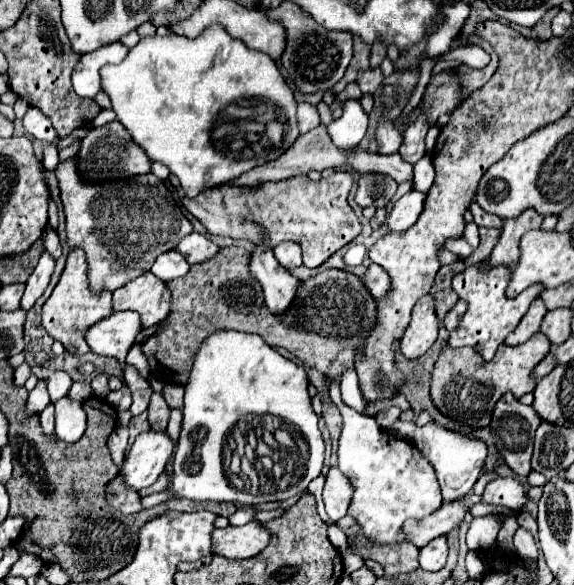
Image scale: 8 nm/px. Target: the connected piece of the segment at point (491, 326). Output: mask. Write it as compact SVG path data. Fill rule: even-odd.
M485 264L471 266L469 270L463 270L461 274L455 274L453 278L453 290L459 294L461 300L467 302L467 312L463 314L459 326L449 334L449 346L461 348L461 346L473 346L485 360L491 360L497 346L503 344L507 334L521 322L525 312L529 310L531 302L545 290L545 286L529 286L529 290L523 290L515 298L505 298L505 290L511 278L511 268L507 266L493 266L493 270L485 268Z

